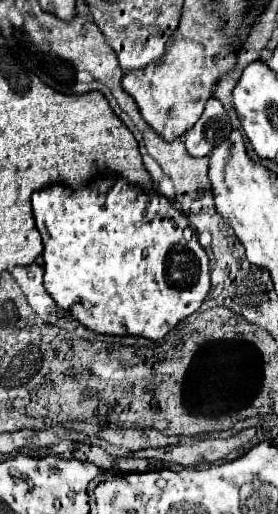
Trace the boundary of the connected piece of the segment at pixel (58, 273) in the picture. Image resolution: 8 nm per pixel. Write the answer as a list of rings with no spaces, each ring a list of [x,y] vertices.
[[[104,172],[86,188],[50,184],[32,194],[32,208],[44,242],[44,288],[86,328],[100,334],[160,340],[204,302],[210,290],[208,256],[184,212],[158,190],[142,190]]]

